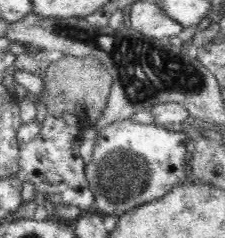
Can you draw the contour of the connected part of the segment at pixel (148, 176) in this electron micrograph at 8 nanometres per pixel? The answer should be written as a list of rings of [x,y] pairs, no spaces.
[[[123,119],[99,132],[93,156],[85,165],[85,177],[100,212],[121,217],[164,196],[174,185],[186,182],[187,135],[179,128],[140,124]]]

